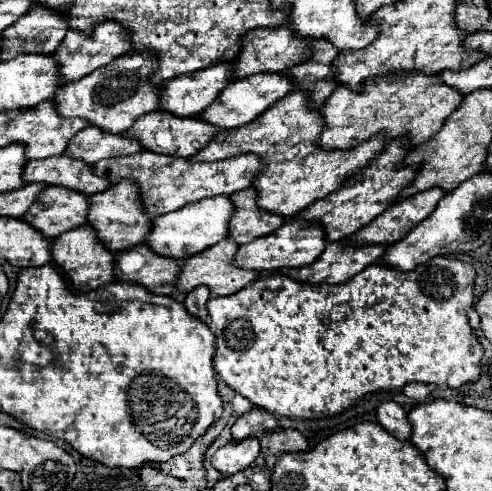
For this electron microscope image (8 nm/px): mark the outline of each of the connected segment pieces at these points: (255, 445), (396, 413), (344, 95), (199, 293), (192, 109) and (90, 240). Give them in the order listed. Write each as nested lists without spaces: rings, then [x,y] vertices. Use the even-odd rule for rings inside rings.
[[[249,437],[241,441],[229,441],[221,449],[215,451],[211,457],[211,465],[223,473],[223,475],[233,475],[245,467],[249,467],[259,455],[259,439]]]
[[[383,401],[377,405],[377,423],[401,441],[407,441],[411,435],[411,425],[407,421],[407,413],[395,401]]]
[[[413,71],[413,75],[389,75],[389,79],[381,79],[381,83],[369,83],[365,91],[349,91],[349,87],[337,87],[333,95],[325,101],[321,107],[321,113],[325,117],[327,129],[321,133],[321,147],[323,149],[351,149],[359,145],[361,141],[367,141],[377,131],[385,131],[389,139],[409,135],[413,145],[419,145],[427,139],[431,139],[445,123],[445,119],[463,103],[461,91],[453,91],[453,87],[441,83],[439,75],[421,75],[419,71]]]
[[[195,287],[193,291],[189,291],[187,295],[185,295],[185,301],[183,301],[183,305],[187,307],[187,311],[191,313],[191,315],[195,315],[195,317],[199,317],[199,319],[207,319],[207,307],[205,307],[205,303],[207,303],[207,299],[209,299],[209,295],[211,295],[211,291],[207,289],[207,287]]]
[[[233,61],[171,79],[161,89],[161,109],[173,115],[199,115],[233,81]]]
[[[89,223],[53,239],[53,261],[63,269],[63,273],[75,285],[83,285],[87,289],[97,289],[101,285],[117,281],[117,277],[113,275],[115,255],[113,255],[113,251],[103,247],[103,243],[97,239],[97,233],[93,231],[93,225],[89,225]]]

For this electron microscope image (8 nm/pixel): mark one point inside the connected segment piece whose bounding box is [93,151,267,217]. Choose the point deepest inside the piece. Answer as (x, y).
(166, 182)

